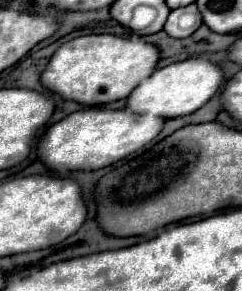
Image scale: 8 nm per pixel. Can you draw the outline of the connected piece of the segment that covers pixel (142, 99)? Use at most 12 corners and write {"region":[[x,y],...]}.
{"region":[[189,57],[157,69],[127,99],[133,113],[181,117],[225,83]]}

